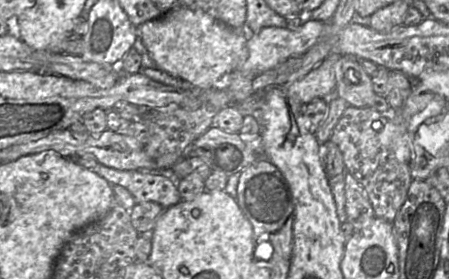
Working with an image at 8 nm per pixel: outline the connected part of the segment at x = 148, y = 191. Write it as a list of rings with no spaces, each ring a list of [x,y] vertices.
[[[98,162],[94,172],[111,184],[125,187],[136,203],[156,202],[168,208],[181,201],[172,169],[159,171],[118,170]]]

